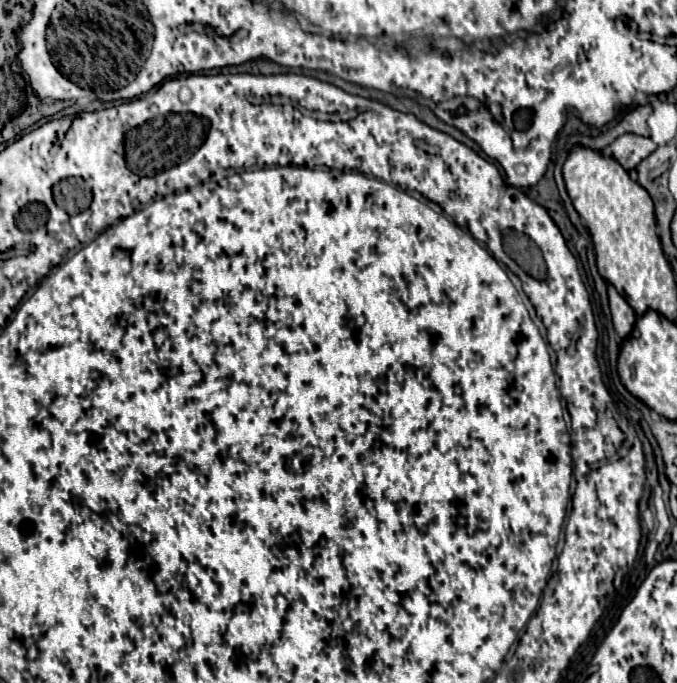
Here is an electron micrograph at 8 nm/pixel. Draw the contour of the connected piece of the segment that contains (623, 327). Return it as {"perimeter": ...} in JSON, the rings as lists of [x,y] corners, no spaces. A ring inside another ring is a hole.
{"perimeter":[[[608,285],[608,301],[610,301],[610,313],[612,313],[614,329],[624,339],[632,331],[632,327],[634,327],[636,313],[612,285]]]}

